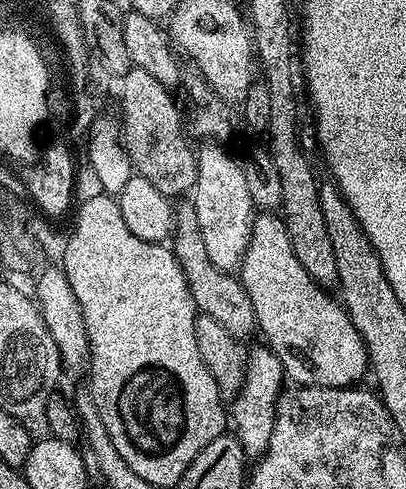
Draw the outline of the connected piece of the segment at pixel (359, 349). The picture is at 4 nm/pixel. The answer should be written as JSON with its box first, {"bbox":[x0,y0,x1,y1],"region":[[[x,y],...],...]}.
{"bbox":[237,213,369,387],"region":[[[259,213],[252,218],[249,245],[243,254],[243,262],[237,268],[237,278],[245,293],[249,293],[249,301],[253,301],[258,334],[267,338],[264,339],[266,346],[281,361],[283,374],[290,382],[292,379],[292,384],[301,387],[354,387],[363,374],[368,374],[369,360],[363,338],[357,333],[342,302],[305,273],[305,265],[297,261],[297,253],[293,253],[293,245],[289,245],[289,233],[278,214]]]}

